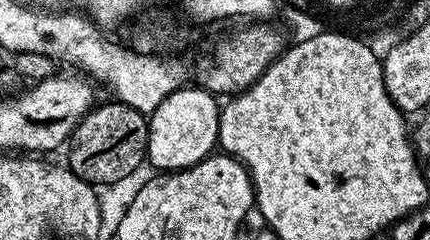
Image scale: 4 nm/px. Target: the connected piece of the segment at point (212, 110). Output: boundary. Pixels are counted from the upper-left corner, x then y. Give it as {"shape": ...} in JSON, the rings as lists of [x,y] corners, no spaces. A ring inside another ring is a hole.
{"shape":[[[185,85],[170,93],[148,119],[147,162],[153,163],[157,172],[167,173],[192,167],[208,158],[220,137],[221,110],[217,96],[199,85]]]}

